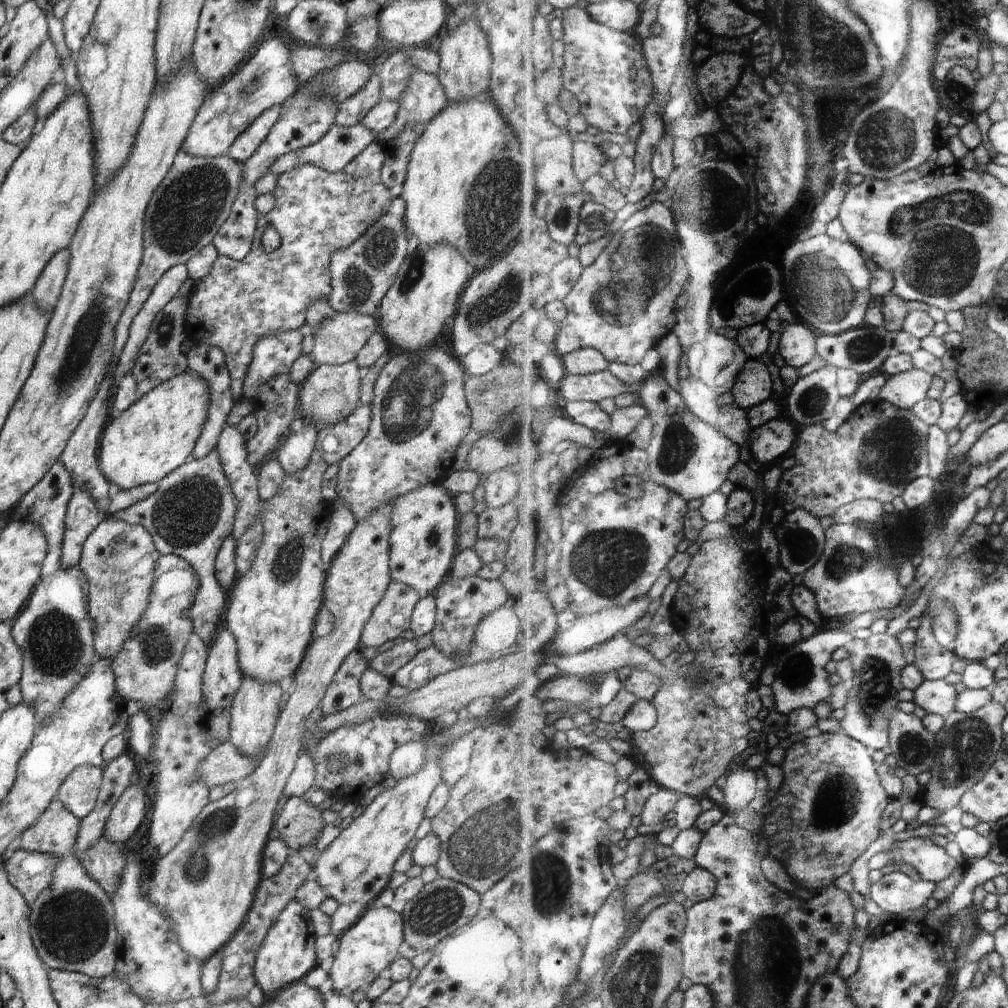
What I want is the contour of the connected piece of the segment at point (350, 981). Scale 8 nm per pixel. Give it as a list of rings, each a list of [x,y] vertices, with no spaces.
[[[372,905],[366,907],[365,912],[346,932],[339,937],[340,946],[333,960],[332,968],[327,972],[332,980],[332,992],[350,998],[353,992],[366,989],[373,980],[388,968],[389,964],[398,956],[398,947],[404,942],[403,920],[401,914],[390,907],[374,908]]]

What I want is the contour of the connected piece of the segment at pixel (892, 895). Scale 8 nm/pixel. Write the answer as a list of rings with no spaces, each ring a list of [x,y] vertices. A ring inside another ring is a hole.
[[[894,869],[894,874],[890,874],[890,870],[888,870],[888,876],[884,876],[882,880],[880,879],[877,883],[872,884],[871,898],[883,910],[891,913],[896,912],[898,916],[903,918],[908,912],[926,906],[928,900],[931,900],[932,896],[936,894],[936,888],[938,888],[938,883],[926,881],[924,878],[920,881],[914,880],[904,871]]]

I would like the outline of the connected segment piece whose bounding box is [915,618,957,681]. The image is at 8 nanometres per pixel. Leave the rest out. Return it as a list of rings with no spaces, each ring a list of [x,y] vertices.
[[[924,618],[918,634],[920,634],[920,644],[917,644],[917,661],[918,665],[927,680],[939,681],[946,678],[952,672],[952,666],[957,659],[955,652],[949,648],[944,648],[934,636],[932,620]]]

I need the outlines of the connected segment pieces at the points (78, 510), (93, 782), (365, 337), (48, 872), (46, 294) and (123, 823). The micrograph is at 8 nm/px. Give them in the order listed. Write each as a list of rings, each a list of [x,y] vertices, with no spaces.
[[[76,489],[67,504],[65,529],[61,542],[60,569],[76,567],[84,541],[105,518],[85,489]]]
[[[78,765],[61,784],[55,798],[76,818],[85,819],[95,807],[104,767]]]
[[[334,312],[314,335],[311,357],[320,365],[343,365],[354,361],[360,349],[378,330],[377,316]]]
[[[16,849],[13,855],[3,862],[10,884],[31,904],[52,882],[57,865],[56,855]]]
[[[67,249],[58,251],[44,267],[40,278],[31,290],[33,300],[44,313],[50,313],[61,295],[71,254]]]
[[[131,783],[112,807],[103,836],[113,843],[125,843],[140,828],[146,816],[145,795],[138,784]]]

